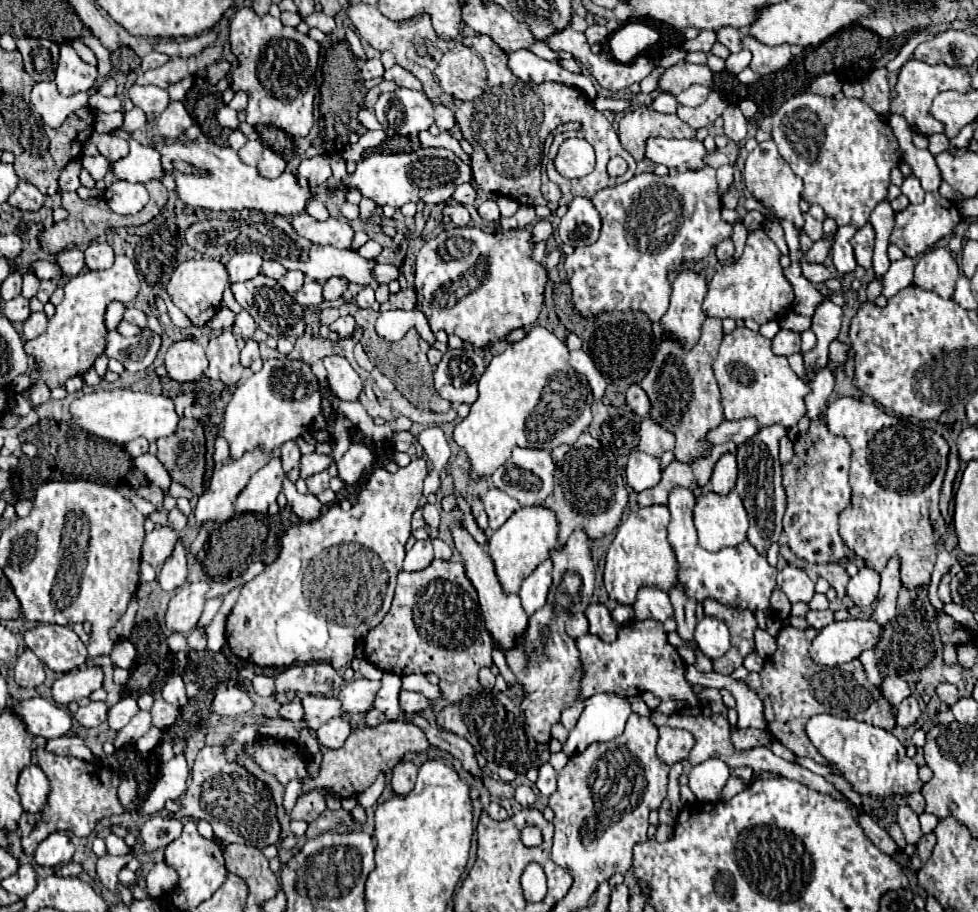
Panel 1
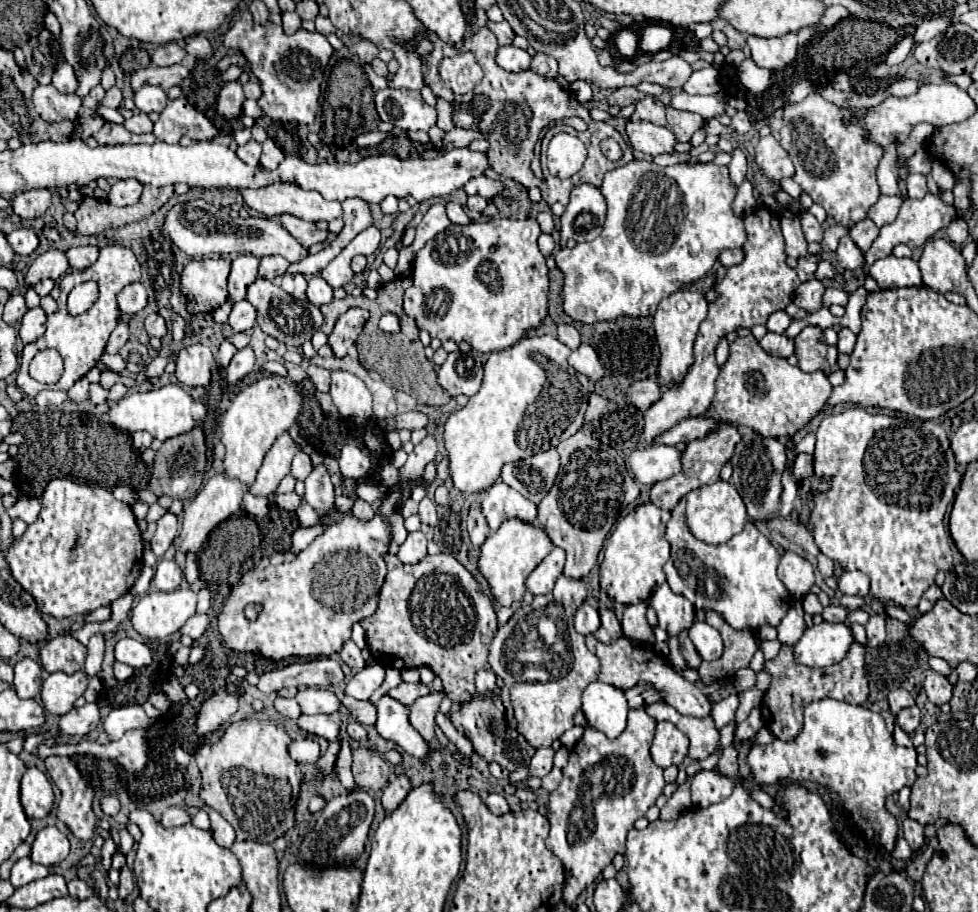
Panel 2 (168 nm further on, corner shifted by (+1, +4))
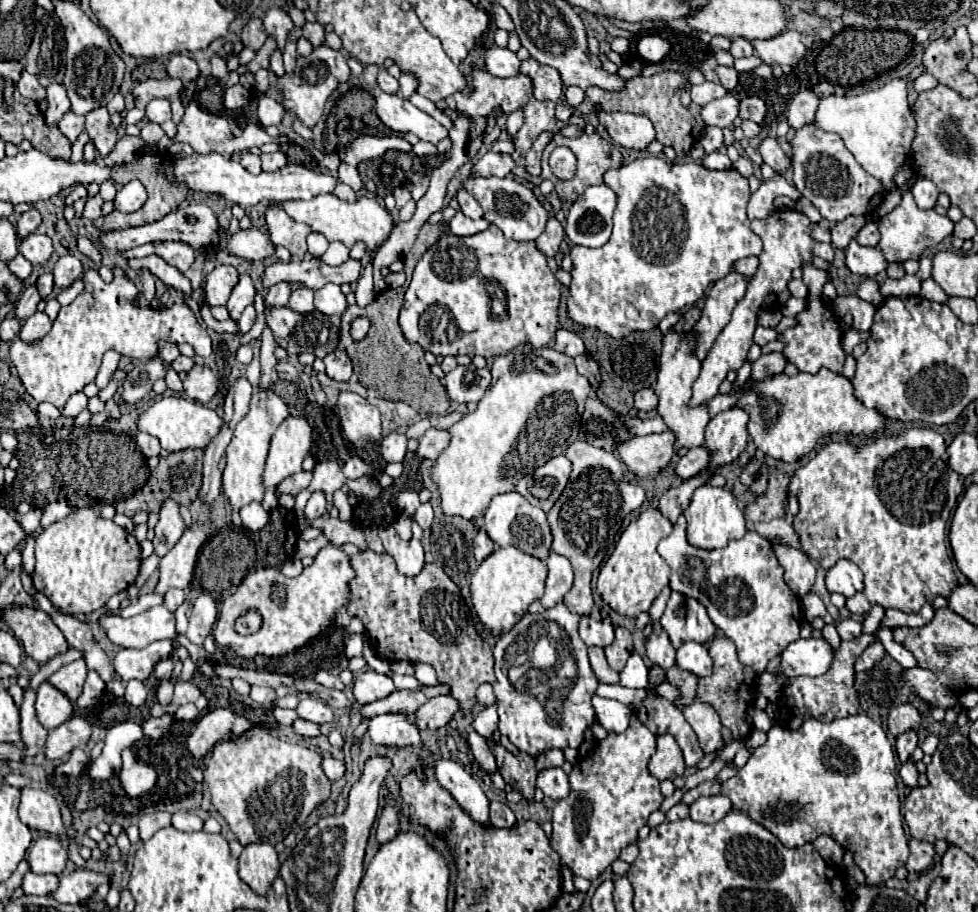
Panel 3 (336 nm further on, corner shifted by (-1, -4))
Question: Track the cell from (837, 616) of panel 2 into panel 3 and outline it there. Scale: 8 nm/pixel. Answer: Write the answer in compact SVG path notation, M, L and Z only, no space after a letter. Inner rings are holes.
M842 619L842 621L838 621L836 629L838 629L842 641L852 641L852 639L862 635L862 623L858 623L854 619Z

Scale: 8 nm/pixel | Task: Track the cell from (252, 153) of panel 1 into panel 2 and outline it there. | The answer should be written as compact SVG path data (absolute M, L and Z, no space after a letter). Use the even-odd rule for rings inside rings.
M250 139L246 145L240 145L240 147L236 149L236 155L238 155L246 165L252 165L252 167L258 165L260 153L262 153L262 147L260 147L260 143L256 143L254 139Z

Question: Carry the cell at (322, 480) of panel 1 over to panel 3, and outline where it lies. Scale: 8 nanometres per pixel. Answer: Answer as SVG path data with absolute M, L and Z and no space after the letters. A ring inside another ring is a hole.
M316 491L316 493L312 493L310 499L308 499L308 505L306 505L306 509L304 509L304 515L306 515L308 519L318 519L318 517L322 517L324 513L326 513L326 497L324 497L324 493Z

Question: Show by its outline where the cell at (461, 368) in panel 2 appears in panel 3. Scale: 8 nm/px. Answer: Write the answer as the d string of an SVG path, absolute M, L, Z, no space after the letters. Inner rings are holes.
M458 365L446 377L448 397L456 403L478 403L488 385L490 385L490 369L474 369Z

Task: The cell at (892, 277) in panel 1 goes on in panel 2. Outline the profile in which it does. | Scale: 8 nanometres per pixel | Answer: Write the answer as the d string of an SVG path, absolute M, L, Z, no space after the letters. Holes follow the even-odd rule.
M888 255L884 259L878 259L870 267L868 273L874 277L874 281L880 285L880 289L918 287L918 285L922 285L918 263L910 257L898 259L894 255Z

